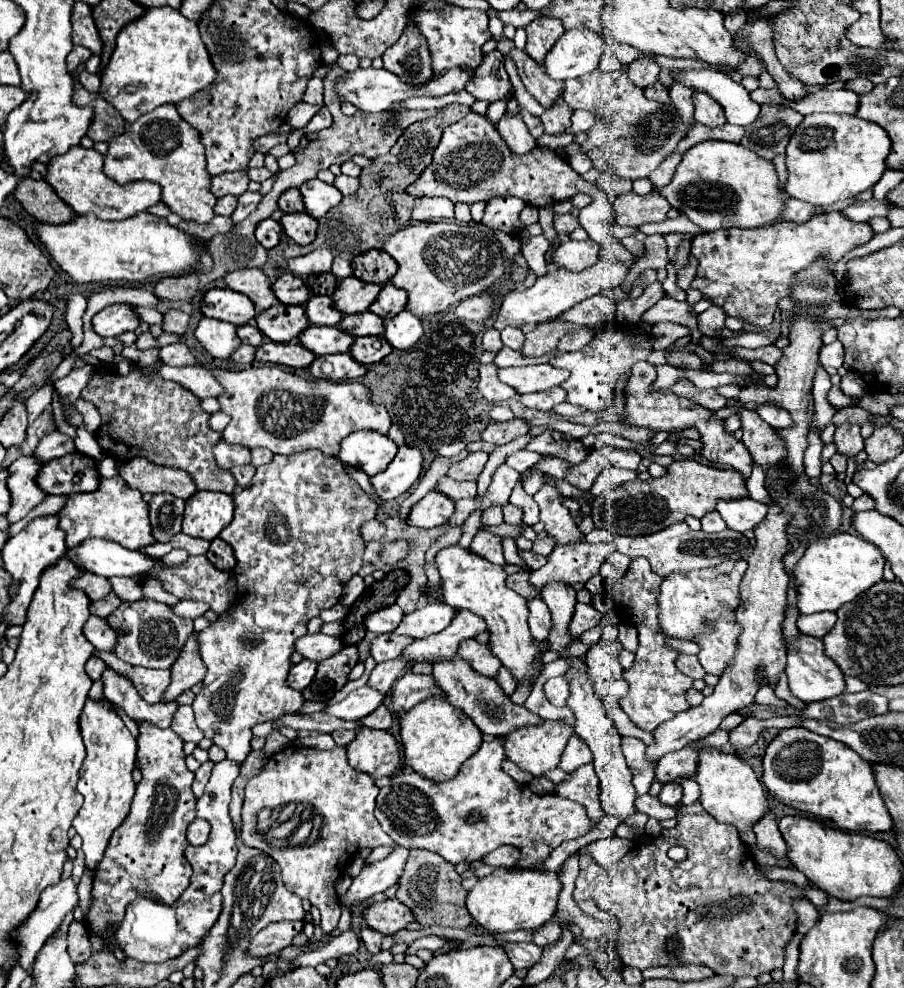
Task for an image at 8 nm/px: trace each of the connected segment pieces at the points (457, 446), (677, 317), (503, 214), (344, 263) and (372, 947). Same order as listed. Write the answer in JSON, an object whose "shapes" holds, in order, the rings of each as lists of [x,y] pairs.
{"shapes":[[[[458,440],[442,444],[437,450],[437,454],[443,457],[451,458],[458,455],[465,448],[466,442]]],[[[664,296],[652,308],[648,308],[648,312],[642,314],[642,322],[646,322],[646,324],[658,324],[658,322],[684,324],[691,329],[692,342],[700,346],[702,334],[698,332],[696,316],[690,314],[690,306],[686,302],[678,302],[678,300]]],[[[506,196],[506,198],[492,198],[486,204],[484,216],[482,216],[482,224],[494,230],[502,230],[510,236],[516,236],[524,230],[524,224],[520,224],[520,212],[526,204],[522,204],[522,200],[514,198],[514,196]]],[[[334,258],[334,264],[332,264],[332,274],[334,274],[338,280],[342,280],[342,278],[350,276],[350,274],[352,274],[350,262],[348,262],[348,260],[344,260],[344,258]]],[[[362,926],[360,940],[362,940],[364,948],[366,948],[370,954],[378,954],[378,952],[380,952],[380,944],[382,944],[382,936],[380,936],[380,932],[374,932],[372,928]]]]}

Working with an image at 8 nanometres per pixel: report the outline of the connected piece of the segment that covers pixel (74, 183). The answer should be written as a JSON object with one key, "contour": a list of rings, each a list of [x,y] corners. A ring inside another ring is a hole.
{"contour":[[[74,146],[66,154],[52,156],[48,160],[46,168],[48,170],[44,174],[44,180],[54,188],[54,192],[60,196],[60,200],[66,202],[78,214],[96,214],[102,220],[124,220],[124,218],[130,218],[130,216],[134,216],[138,212],[144,212],[146,208],[150,208],[150,206],[160,202],[160,186],[158,184],[152,184],[152,182],[130,182],[126,186],[120,186],[118,182],[114,182],[108,176],[104,176],[104,172],[102,172],[102,154],[98,154],[94,148],[86,150],[82,146]]]}

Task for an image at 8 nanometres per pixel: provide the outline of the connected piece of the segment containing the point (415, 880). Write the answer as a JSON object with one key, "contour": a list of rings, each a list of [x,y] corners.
{"contour":[[[410,850],[410,858],[398,882],[396,898],[414,912],[414,918],[422,928],[430,926],[468,928],[472,924],[472,918],[466,910],[466,890],[462,888],[460,882],[462,882],[460,874],[456,874],[454,866],[442,860],[442,856],[436,856],[434,852],[428,850]]]}

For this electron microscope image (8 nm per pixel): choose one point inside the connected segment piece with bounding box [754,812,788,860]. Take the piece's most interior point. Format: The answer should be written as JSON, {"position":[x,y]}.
{"position":[767,832]}

